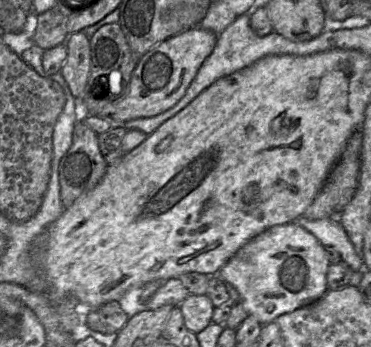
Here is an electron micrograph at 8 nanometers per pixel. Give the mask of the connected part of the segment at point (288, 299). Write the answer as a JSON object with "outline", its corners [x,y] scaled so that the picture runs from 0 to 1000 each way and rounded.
{"outline":[[[801,640],[744,648],[709,666],[655,706],[590,778],[588,795],[636,830],[668,908],[706,937],[730,931],[760,905],[860,865],[887,836],[881,781],[889,764],[873,709]]]}

